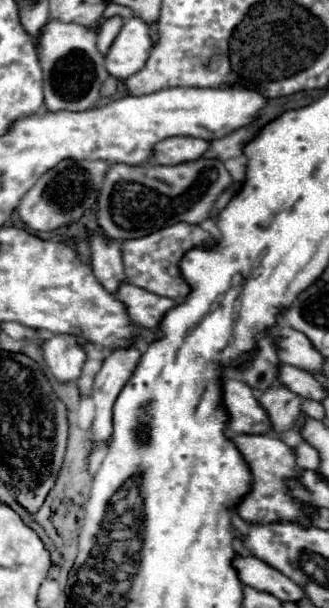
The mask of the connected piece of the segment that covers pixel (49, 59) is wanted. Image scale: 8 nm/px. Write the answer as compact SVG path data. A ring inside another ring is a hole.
M51 19L39 39L39 63L43 69L45 107L51 111L71 109L83 111L97 103L101 83L107 79L105 59L95 45L97 33L93 29L75 27L75 23L61 23Z

